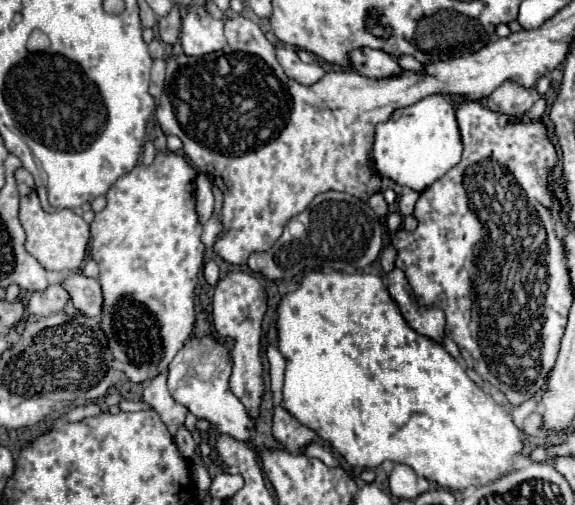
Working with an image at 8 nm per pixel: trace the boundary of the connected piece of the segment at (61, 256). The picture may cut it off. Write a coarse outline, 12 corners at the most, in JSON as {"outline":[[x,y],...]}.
{"outline":[[20,198],[26,250],[54,272],[78,270],[90,240],[74,210]]}

